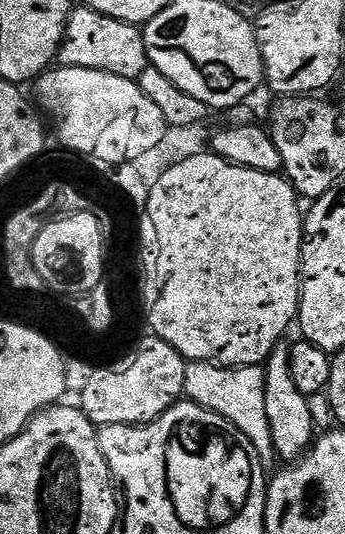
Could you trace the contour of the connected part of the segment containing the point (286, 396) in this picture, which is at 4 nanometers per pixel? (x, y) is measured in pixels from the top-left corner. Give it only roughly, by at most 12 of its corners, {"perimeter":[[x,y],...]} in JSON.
{"perimeter":[[289,344],[264,362],[264,408],[283,462],[316,440],[310,398],[292,379]]}

